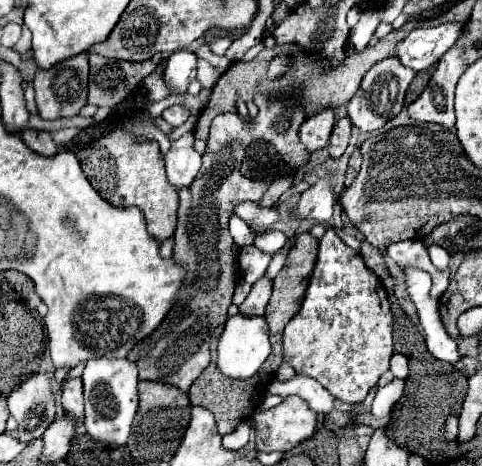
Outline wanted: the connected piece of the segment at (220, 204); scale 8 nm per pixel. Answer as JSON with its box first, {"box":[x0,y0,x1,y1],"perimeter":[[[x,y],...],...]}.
{"box":[128,94,310,392],"perimeter":[[[256,94],[256,104],[260,108],[258,116],[252,118],[252,122],[244,122],[242,118],[226,118],[226,116],[216,116],[212,120],[210,126],[210,136],[208,136],[208,146],[206,152],[202,154],[202,168],[194,180],[194,184],[186,190],[180,190],[180,208],[178,208],[178,226],[176,226],[176,234],[174,234],[174,256],[172,260],[184,268],[186,278],[182,282],[178,300],[174,302],[172,310],[166,314],[164,322],[156,328],[154,334],[150,334],[148,338],[140,340],[130,352],[128,352],[128,360],[134,362],[138,366],[138,378],[140,380],[150,380],[150,382],[164,382],[164,384],[172,384],[178,390],[188,392],[190,384],[198,378],[198,374],[208,366],[210,362],[210,332],[216,326],[222,326],[226,322],[226,310],[232,302],[232,294],[236,288],[236,276],[238,276],[238,258],[232,254],[232,236],[228,232],[228,218],[234,210],[234,204],[242,202],[242,200],[252,200],[258,202],[262,198],[262,194],[266,192],[270,182],[256,182],[252,184],[252,180],[244,178],[238,170],[244,158],[244,150],[264,138],[264,142],[282,148],[280,154],[282,158],[290,164],[290,168],[298,169],[305,166],[310,160],[310,154],[306,152],[306,148],[300,144],[298,140],[298,128],[304,122],[304,112],[298,106],[296,100],[280,100],[280,102],[270,102],[266,100],[262,94]]]}

